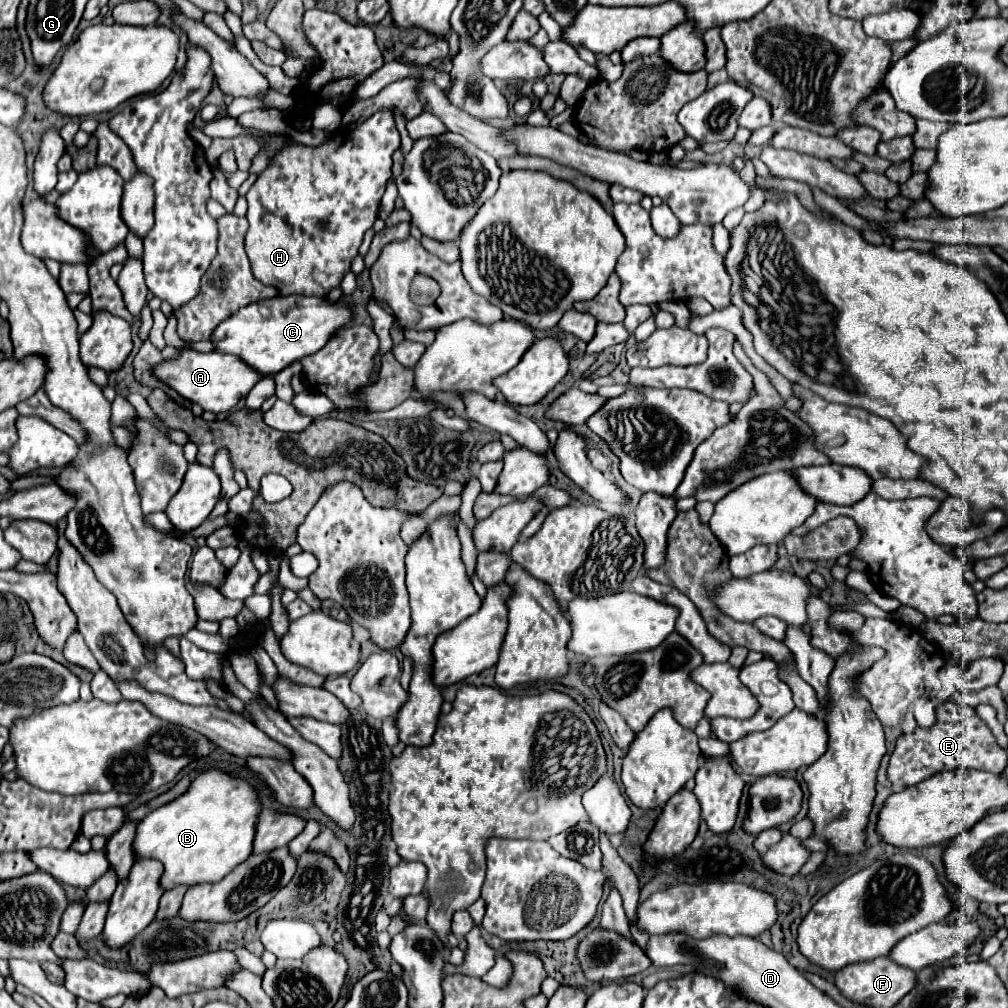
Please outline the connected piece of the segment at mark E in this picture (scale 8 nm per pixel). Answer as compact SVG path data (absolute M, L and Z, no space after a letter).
M945 701L937 705L935 713L937 721L929 729L917 725L913 733L903 733L897 739L887 767L887 779L893 783L895 789L917 785L935 773L953 769L977 769L1003 775L1007 753L997 745L991 729L985 725L985 721L977 717L975 709Z

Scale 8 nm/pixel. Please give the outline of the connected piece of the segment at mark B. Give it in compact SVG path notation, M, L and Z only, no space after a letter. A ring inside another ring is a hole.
M217 769L203 771L187 793L151 811L137 825L133 841L135 859L149 857L165 863L159 881L163 891L177 885L193 887L197 883L217 883L251 855L257 815L259 799L247 781L233 779Z

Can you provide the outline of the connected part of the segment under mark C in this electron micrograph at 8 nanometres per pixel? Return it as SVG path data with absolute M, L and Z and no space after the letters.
M287 295L251 303L229 319L221 321L211 335L215 351L237 355L249 367L257 367L261 375L275 375L287 365L321 349L327 339L351 319L349 309L339 303L327 303L321 297Z

